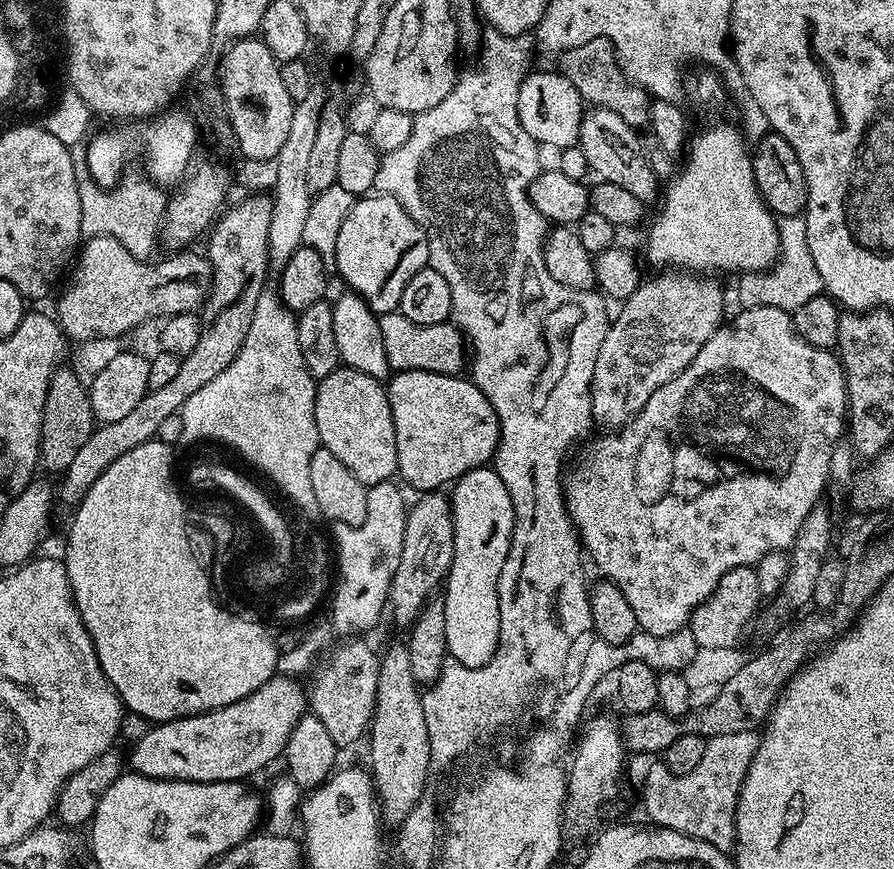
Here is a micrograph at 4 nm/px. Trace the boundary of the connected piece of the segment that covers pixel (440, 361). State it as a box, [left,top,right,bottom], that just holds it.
[378,310,466,376]

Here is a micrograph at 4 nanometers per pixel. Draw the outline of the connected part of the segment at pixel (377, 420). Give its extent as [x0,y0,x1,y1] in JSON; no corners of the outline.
[314,366,397,486]

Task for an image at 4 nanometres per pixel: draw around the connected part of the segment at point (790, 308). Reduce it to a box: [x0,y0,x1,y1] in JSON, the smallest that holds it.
[738,215,822,313]

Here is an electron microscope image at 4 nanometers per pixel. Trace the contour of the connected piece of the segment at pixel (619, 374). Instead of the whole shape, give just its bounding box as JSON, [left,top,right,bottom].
[591,274,724,430]

